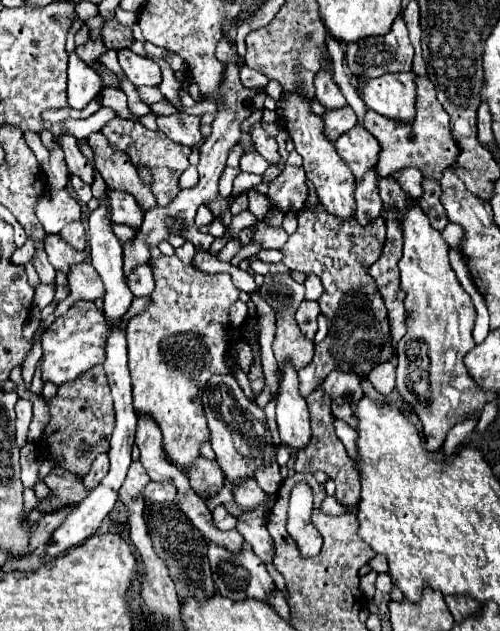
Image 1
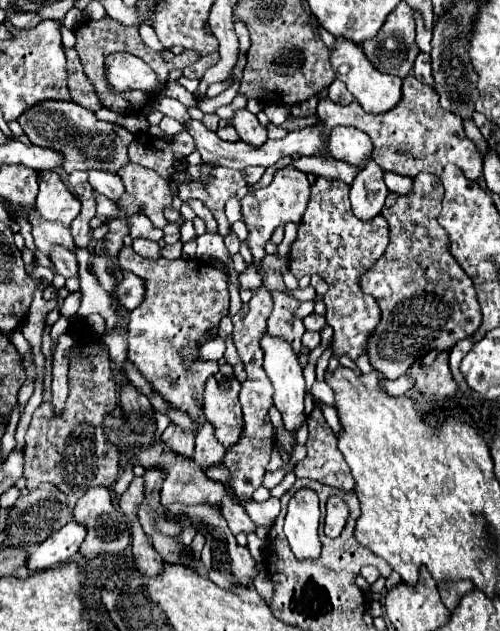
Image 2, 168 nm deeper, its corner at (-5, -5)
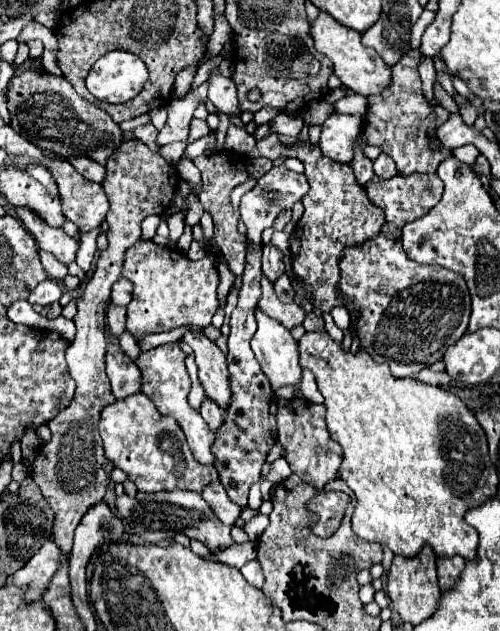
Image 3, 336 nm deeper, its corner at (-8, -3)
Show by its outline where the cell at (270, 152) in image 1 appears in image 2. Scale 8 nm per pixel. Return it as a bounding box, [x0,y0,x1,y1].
[231,109,267,147]

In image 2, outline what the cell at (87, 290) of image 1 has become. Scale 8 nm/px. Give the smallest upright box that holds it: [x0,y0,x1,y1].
[49,249,79,277]

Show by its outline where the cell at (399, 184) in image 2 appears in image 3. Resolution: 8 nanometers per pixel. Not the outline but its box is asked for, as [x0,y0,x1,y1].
[374,153,398,179]

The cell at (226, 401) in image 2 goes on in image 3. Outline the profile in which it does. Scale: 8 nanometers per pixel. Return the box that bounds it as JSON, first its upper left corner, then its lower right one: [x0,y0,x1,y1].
[182,331,232,409]

